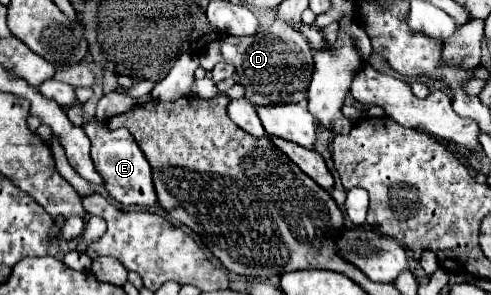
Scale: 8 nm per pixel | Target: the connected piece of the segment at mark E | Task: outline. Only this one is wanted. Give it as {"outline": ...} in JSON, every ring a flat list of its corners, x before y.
{"outline":[[89,119,83,125,83,131,91,139,91,157,93,157,95,169,105,179,107,193,123,205,143,205,143,207,157,205,157,195,155,195,155,187,151,181,149,161,141,153,141,149,135,145,133,135,127,129,111,131,105,123,101,123,97,119]]}

